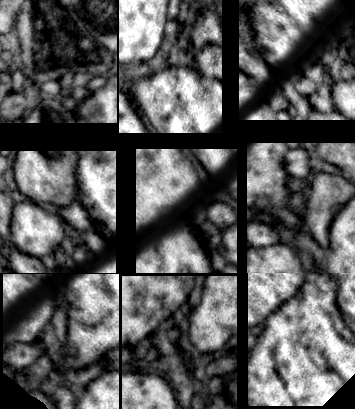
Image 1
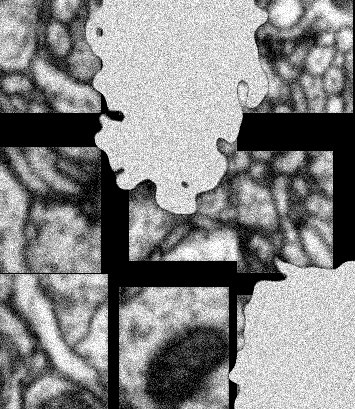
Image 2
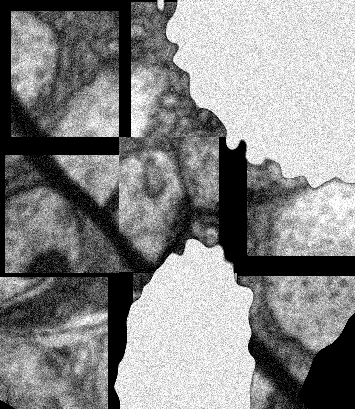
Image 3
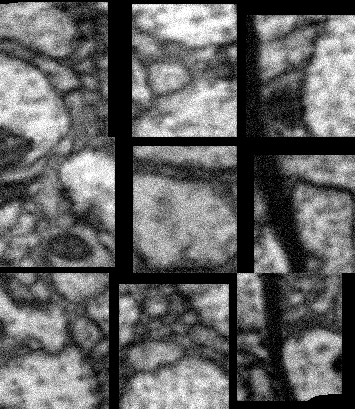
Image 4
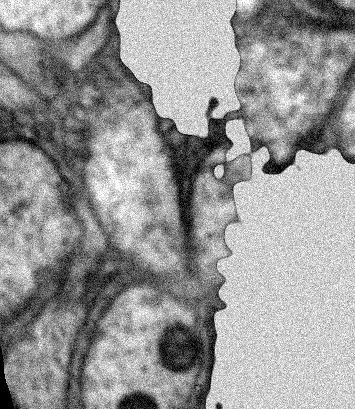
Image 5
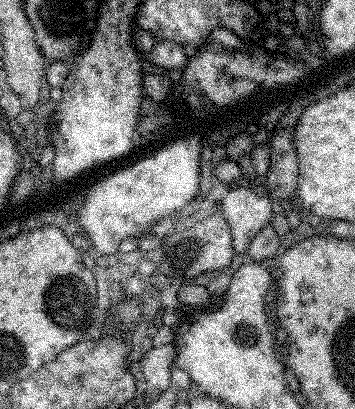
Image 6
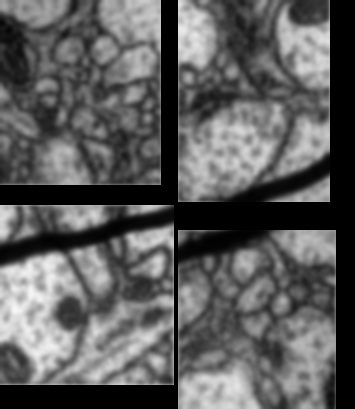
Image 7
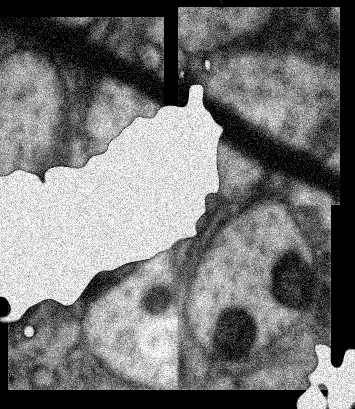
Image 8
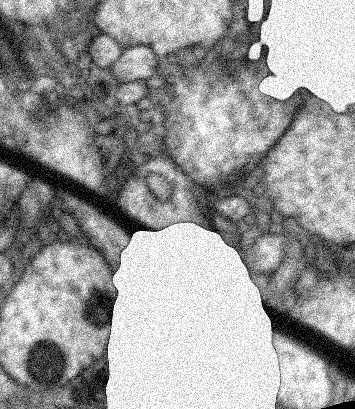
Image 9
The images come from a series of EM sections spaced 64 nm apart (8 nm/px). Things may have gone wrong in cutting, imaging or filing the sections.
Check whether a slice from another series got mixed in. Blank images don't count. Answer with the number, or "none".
2

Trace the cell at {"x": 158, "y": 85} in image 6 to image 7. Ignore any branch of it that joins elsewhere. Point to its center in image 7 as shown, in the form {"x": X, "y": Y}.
{"x": 133, "y": 95}

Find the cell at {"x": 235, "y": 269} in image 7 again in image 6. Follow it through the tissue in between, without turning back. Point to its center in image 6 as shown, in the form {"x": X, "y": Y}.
{"x": 247, "y": 216}

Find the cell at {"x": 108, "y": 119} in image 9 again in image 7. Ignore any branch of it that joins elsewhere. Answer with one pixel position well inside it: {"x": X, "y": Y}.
{"x": 86, "y": 121}

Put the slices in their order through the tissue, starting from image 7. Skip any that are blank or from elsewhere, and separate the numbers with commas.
7, 9, 3, 5, 1, 8, 4, 6

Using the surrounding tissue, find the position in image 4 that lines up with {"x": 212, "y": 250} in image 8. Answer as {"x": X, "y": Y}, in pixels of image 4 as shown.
{"x": 6, "y": 63}

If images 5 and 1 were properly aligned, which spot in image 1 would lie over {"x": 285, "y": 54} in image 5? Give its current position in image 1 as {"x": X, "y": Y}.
{"x": 139, "y": 298}

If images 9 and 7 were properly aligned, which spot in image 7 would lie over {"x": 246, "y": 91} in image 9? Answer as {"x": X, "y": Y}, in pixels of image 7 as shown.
{"x": 238, "y": 114}

